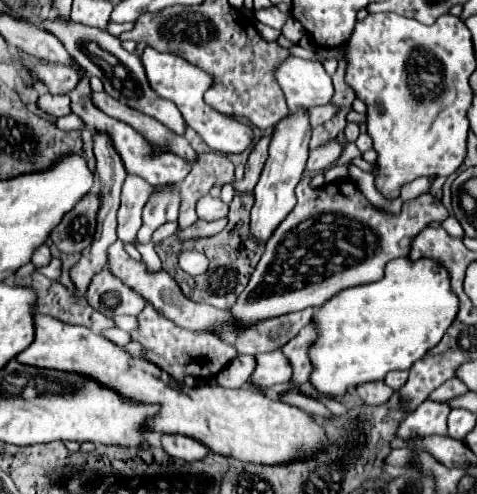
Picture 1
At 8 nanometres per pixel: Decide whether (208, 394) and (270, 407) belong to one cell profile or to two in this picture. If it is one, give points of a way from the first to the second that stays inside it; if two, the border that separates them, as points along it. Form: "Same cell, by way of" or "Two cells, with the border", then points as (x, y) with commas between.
Same cell, by way of (239, 411)

